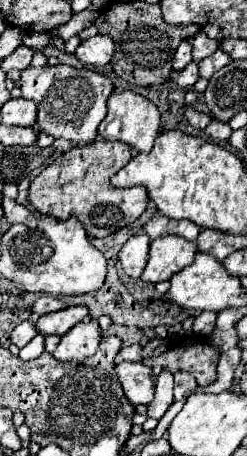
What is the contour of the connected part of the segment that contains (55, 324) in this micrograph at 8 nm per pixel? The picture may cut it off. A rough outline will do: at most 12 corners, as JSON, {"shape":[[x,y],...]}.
{"shape":[[69,306],[37,318],[43,336],[63,336],[85,316],[85,306]]}

